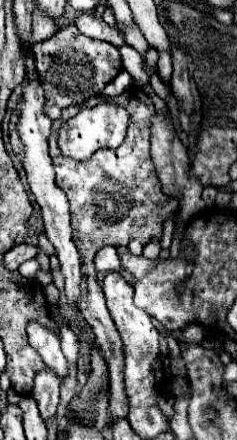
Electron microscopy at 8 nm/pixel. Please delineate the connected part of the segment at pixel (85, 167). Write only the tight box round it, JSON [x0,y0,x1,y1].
[49,85,179,417]

